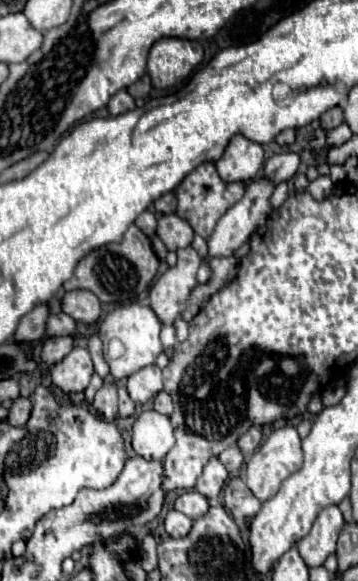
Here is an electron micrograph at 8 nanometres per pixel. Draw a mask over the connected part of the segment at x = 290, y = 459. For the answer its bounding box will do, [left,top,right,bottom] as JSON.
[247,426,303,500]

